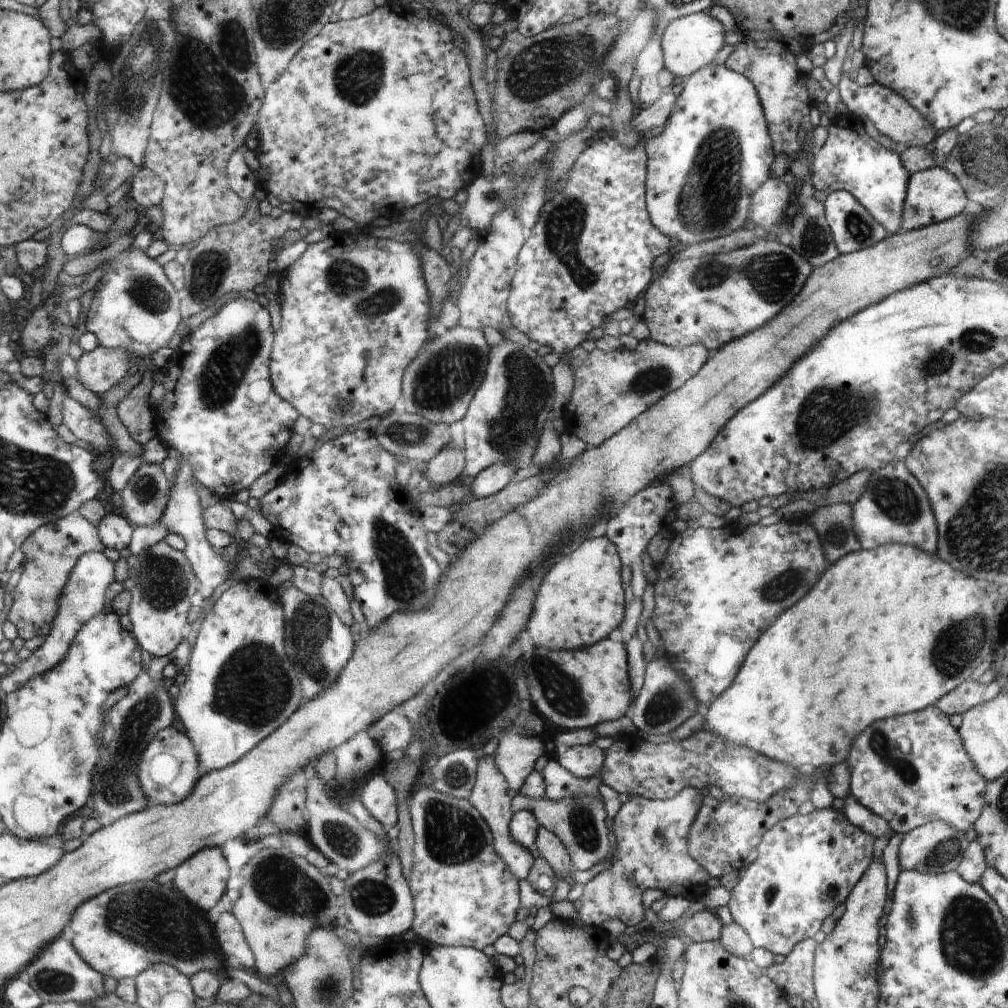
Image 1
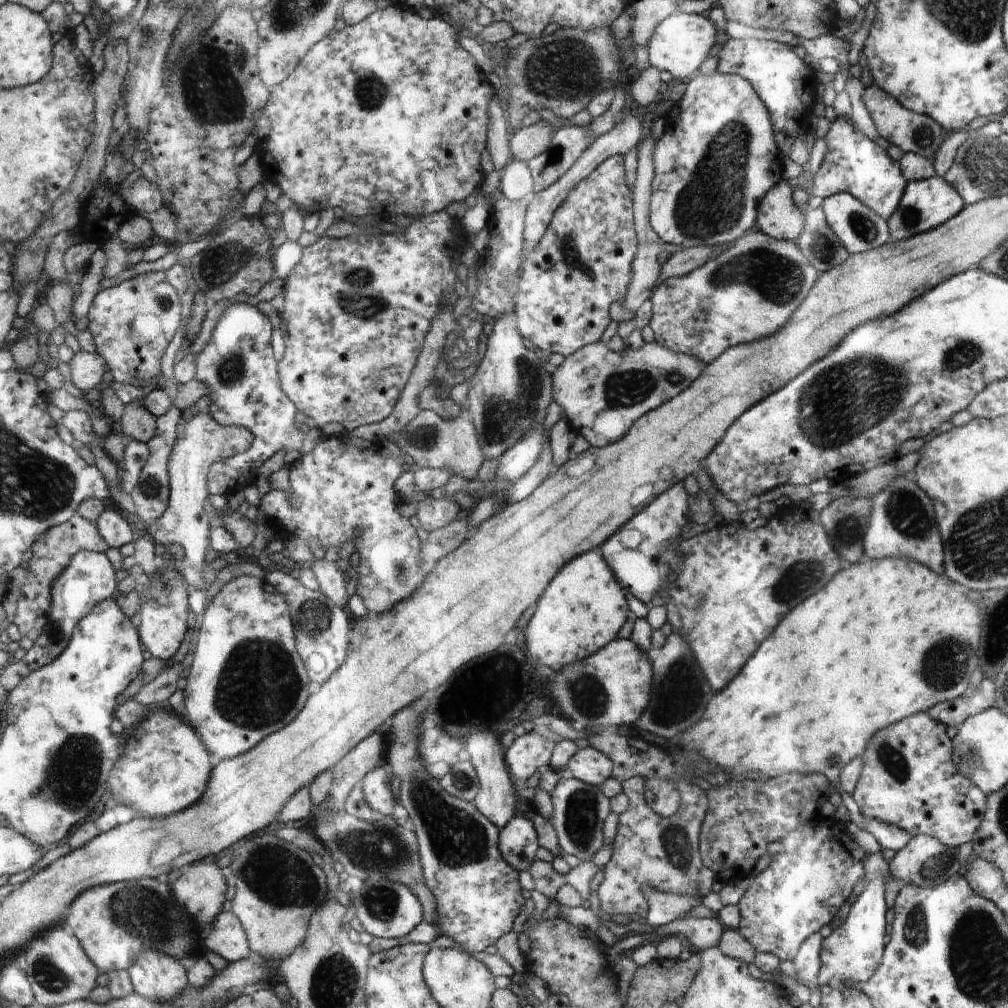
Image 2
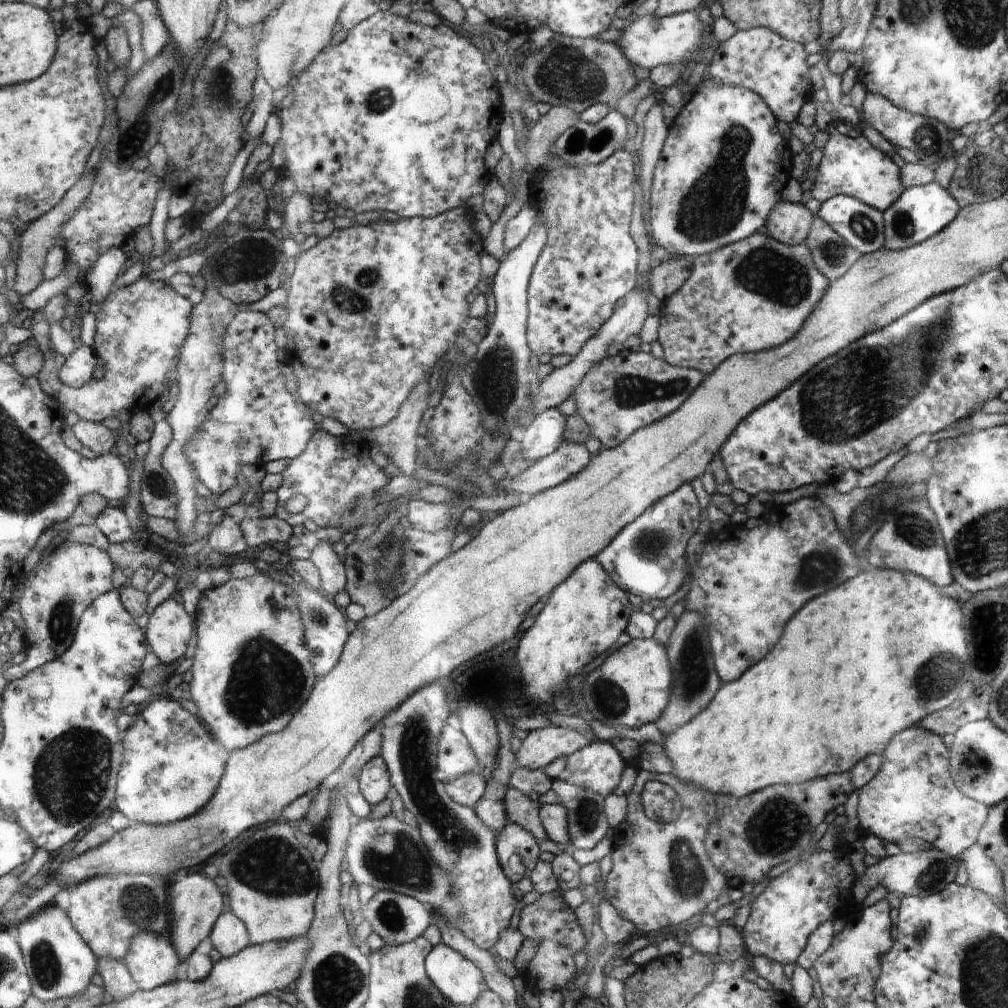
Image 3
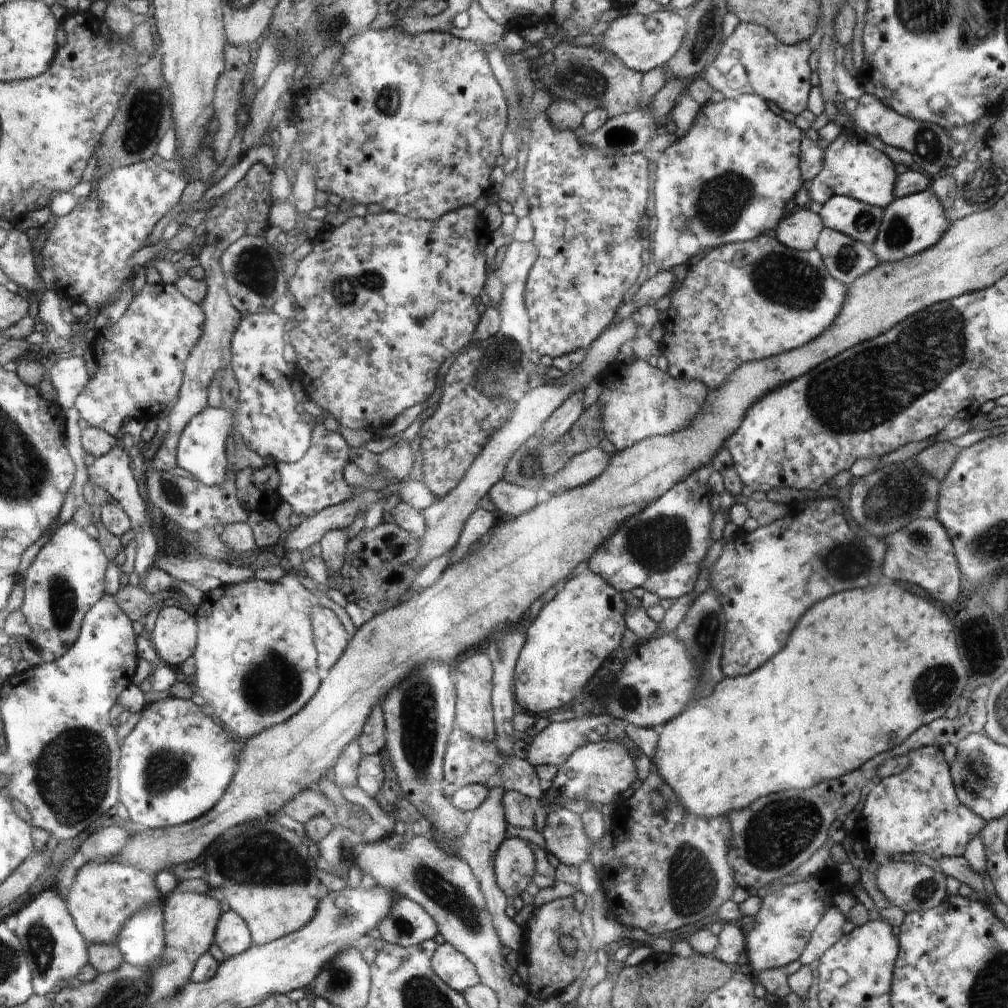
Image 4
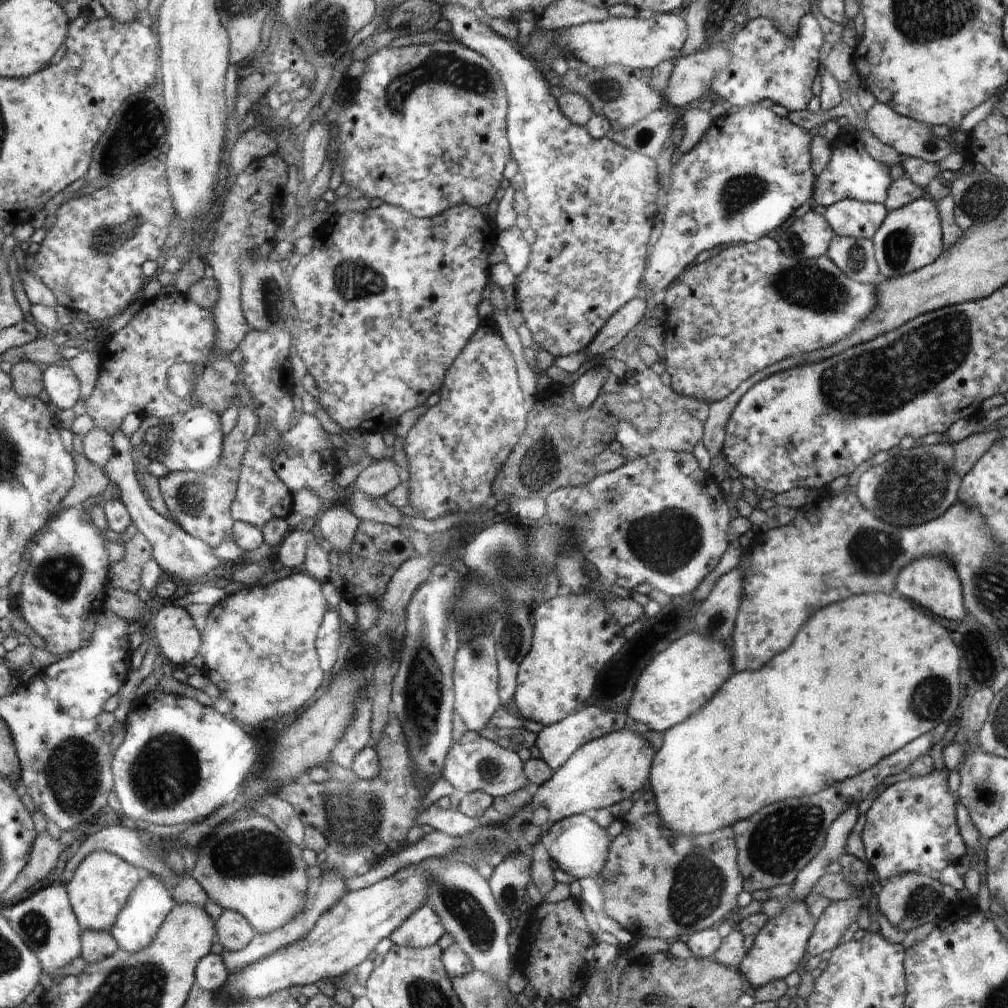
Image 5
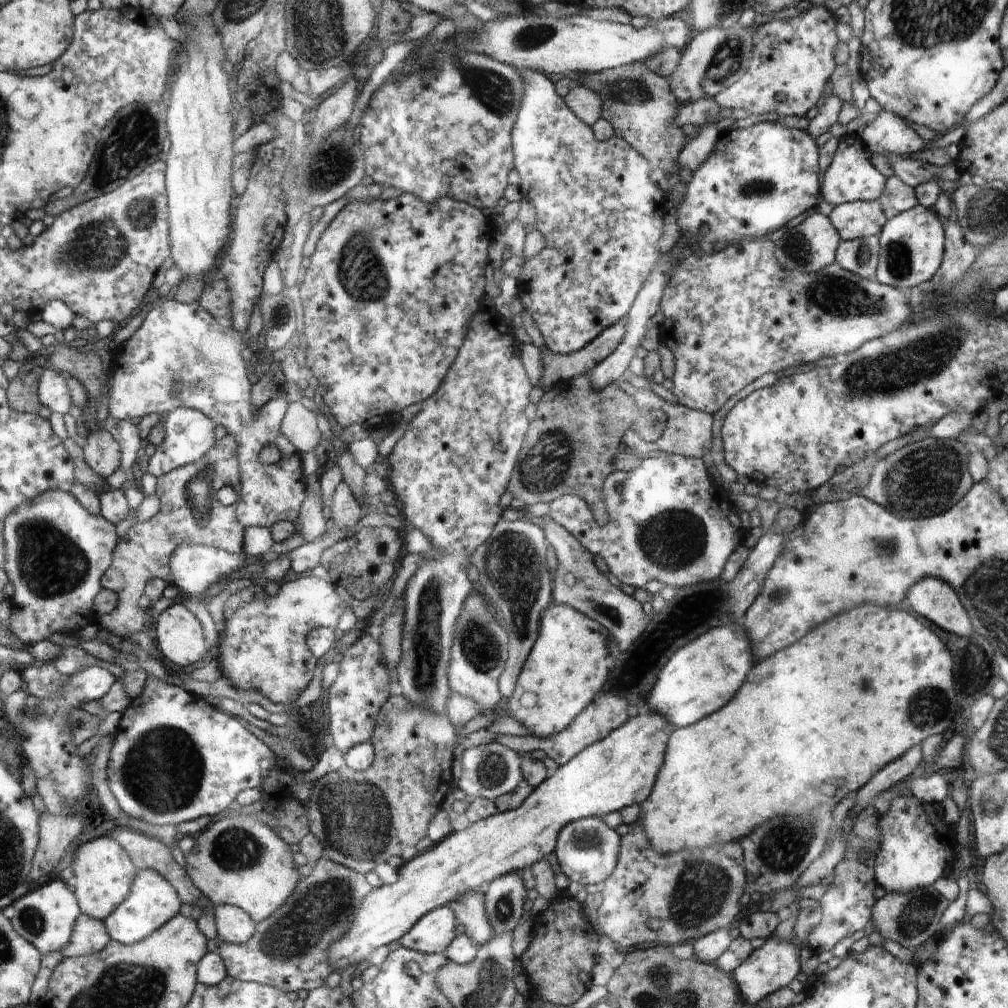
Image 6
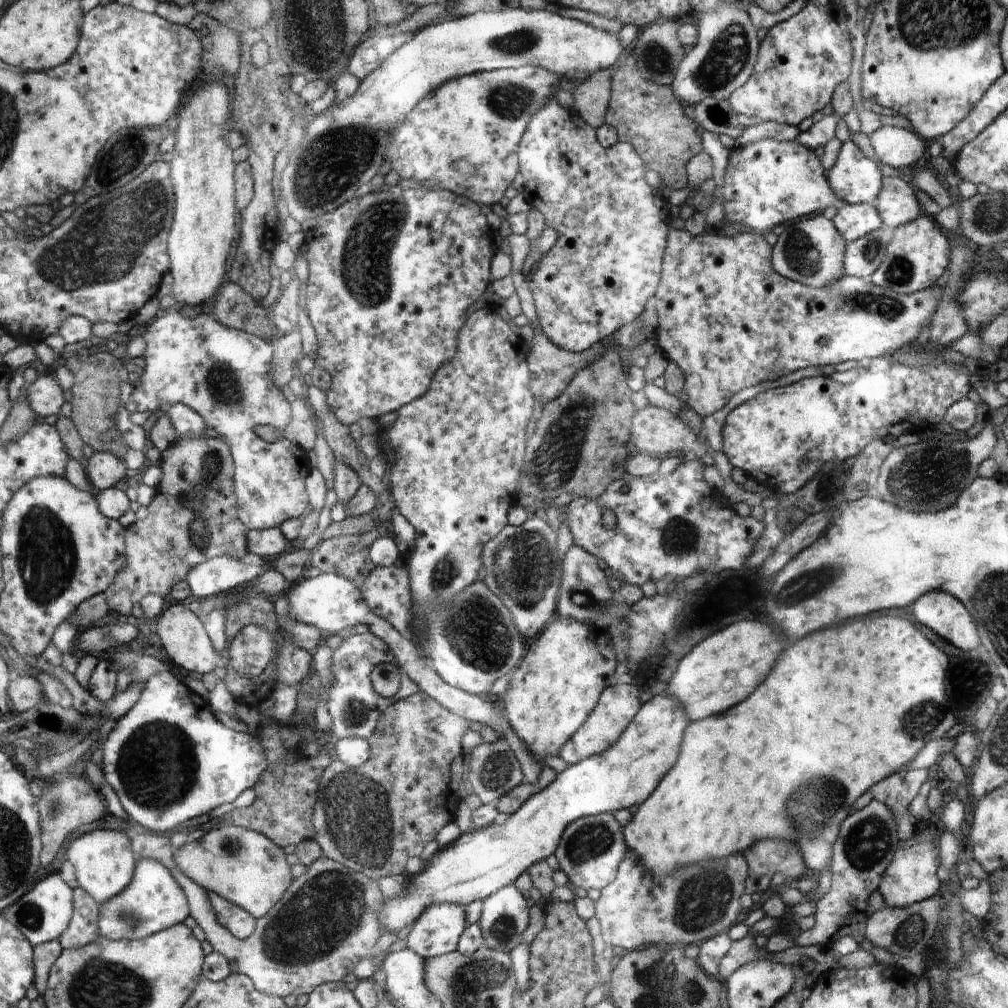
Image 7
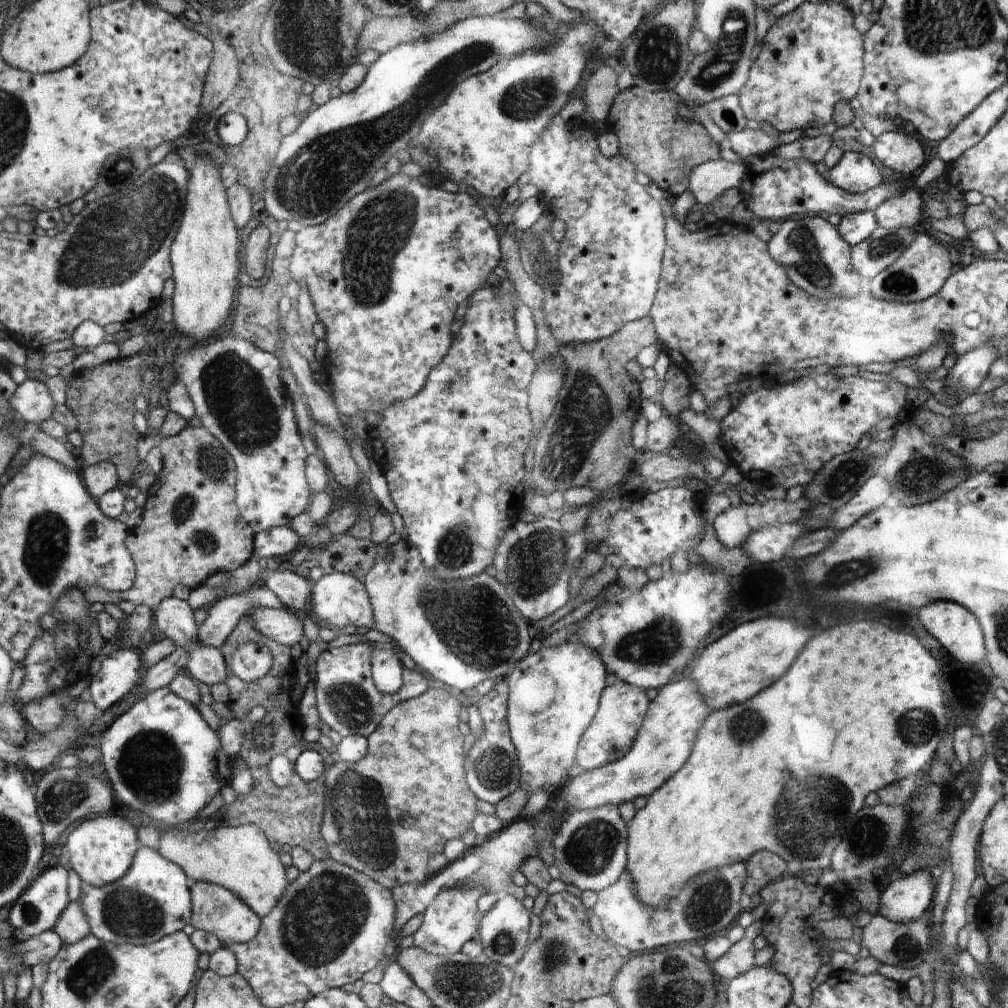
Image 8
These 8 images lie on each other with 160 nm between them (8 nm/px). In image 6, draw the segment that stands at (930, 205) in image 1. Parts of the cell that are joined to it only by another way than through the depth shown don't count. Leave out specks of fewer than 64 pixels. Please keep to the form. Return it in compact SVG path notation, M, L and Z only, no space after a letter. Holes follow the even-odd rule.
M917 203L887 220L879 235L879 264L876 281L908 292L912 287L933 279L944 255L945 234L940 216L933 208Z

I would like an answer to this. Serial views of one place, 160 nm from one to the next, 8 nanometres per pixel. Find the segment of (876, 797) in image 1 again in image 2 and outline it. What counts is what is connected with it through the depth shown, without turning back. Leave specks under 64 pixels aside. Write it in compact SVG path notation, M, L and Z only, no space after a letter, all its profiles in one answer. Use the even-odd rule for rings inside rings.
M926 712L904 717L878 732L864 754L863 773L851 794L868 821L896 825L912 837L928 835L955 849L973 840L987 809L987 796L958 774L946 729Z

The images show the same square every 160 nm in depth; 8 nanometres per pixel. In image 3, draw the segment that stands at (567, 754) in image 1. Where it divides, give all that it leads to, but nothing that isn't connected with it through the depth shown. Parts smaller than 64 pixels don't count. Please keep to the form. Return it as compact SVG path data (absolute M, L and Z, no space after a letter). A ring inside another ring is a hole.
M594 740L567 757L565 779L606 798L620 782L622 755L608 741Z

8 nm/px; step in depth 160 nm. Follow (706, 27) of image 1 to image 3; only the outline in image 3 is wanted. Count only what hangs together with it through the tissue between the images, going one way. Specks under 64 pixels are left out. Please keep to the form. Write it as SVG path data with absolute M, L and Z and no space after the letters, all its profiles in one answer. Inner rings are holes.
M695 11L663 17L644 13L622 31L621 37L615 43L634 67L652 70L660 65L677 65L687 61L699 47L702 25L704 24L698 22Z

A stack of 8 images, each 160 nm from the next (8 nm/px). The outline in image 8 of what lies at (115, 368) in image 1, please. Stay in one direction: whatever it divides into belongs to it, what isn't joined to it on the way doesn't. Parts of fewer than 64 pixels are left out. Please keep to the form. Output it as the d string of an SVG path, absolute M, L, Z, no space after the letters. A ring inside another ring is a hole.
M26 379L17 385L9 403L12 410L16 410L16 415L26 423L41 424L52 416L56 408L46 383L35 379Z

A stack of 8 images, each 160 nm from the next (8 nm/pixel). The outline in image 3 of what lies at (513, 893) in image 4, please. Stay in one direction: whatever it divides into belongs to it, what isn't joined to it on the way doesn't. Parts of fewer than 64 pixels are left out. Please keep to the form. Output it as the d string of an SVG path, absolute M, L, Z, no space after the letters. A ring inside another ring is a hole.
M507 818L504 828L496 836L497 857L505 874L516 885L526 882L539 859L538 840Z

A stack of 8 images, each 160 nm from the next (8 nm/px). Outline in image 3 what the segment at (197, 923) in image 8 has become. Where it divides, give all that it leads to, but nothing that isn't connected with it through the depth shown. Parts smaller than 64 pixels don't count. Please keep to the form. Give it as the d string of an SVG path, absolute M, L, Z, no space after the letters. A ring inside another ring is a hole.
M228 909L220 918L217 918L216 925L214 925L210 937L213 947L224 958L240 953L242 949L250 945L246 928L245 923Z

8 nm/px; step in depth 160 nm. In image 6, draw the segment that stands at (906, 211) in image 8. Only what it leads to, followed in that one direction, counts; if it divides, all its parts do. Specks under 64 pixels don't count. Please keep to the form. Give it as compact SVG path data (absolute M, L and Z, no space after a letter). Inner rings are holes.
M893 174L886 180L885 190L878 200L887 220L914 208L918 203L915 190Z

